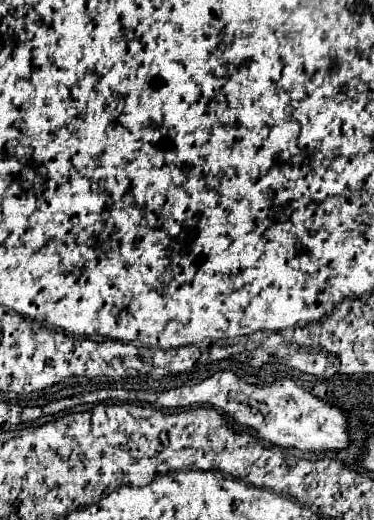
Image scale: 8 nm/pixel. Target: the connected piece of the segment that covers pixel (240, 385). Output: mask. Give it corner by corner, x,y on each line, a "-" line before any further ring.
225,371
215,373
213,377
191,387
189,393
191,395
185,397
189,401
185,401
183,405
213,405
215,409
221,409
227,417
231,417
235,423
253,429
261,439
285,449
295,447
305,453
333,449
341,451
351,443
349,419
345,417
345,413
339,407
305,391
291,379
277,381
265,387
255,387
239,379
235,373

